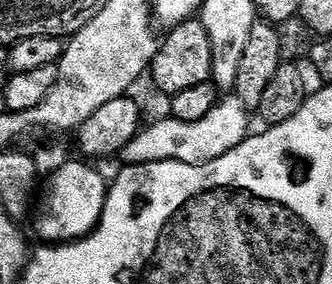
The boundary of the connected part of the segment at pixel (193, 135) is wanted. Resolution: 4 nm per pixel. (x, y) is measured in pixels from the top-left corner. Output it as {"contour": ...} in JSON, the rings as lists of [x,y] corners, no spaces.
{"contour":[[[232,93],[221,98],[201,119],[182,120],[166,117],[150,124],[149,127],[148,124],[141,126],[136,135],[123,147],[123,162],[135,165],[157,163],[166,159],[173,159],[179,163],[214,161],[248,138],[250,134],[248,111],[250,111],[249,104],[243,103],[236,94]]]}

